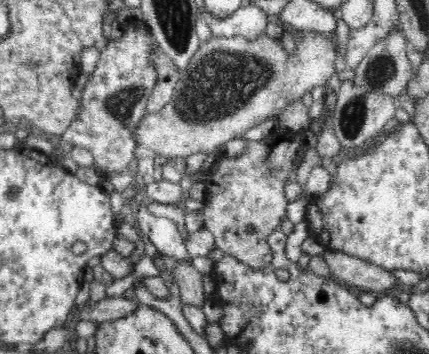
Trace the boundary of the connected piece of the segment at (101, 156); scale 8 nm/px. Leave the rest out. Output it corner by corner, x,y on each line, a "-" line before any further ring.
129,20
125,21
122,26
122,36
118,38
110,38
107,42
107,47
103,48
102,54
99,56
99,61
97,61
97,67
95,67
95,71
89,75
87,82
84,85
81,94
80,101
80,110
76,115
76,118
73,120
73,123
69,126
69,129
61,135
61,139
65,140
67,143
72,143
74,146
83,147
89,152
92,153
94,157
94,163
101,167
103,171
107,174
117,173
117,172
125,172
128,168
132,167
133,159
135,159
135,149
138,145
135,145
135,141
132,141
130,137
130,132
134,130
136,126
136,121
139,119
143,119
143,115
148,111
145,110
147,107
147,101
149,101
149,97
151,97
151,93
153,93
153,87
155,87
155,83
157,83
158,75
156,75
156,68
152,65
151,59
151,49
155,49
158,47
153,34
149,32
147,26
143,23
143,21
139,20

